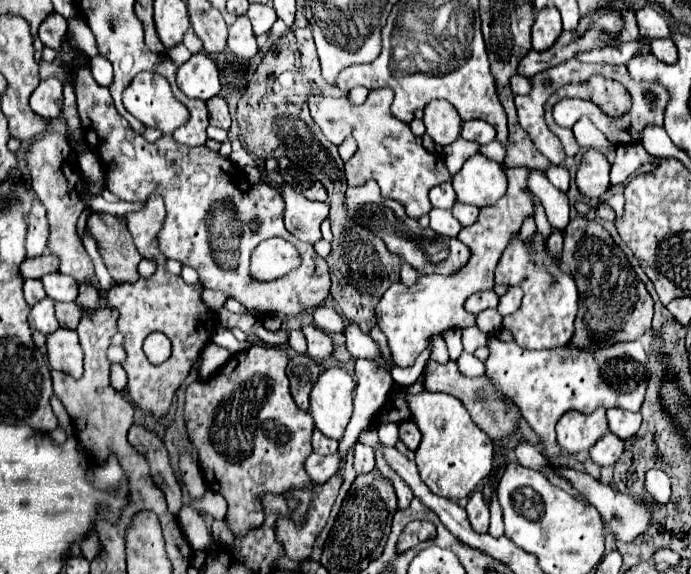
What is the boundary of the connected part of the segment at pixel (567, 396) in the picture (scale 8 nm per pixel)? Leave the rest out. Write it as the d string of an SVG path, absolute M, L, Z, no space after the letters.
M491 336L487 378L503 390L523 412L527 424L541 436L547 456L559 456L555 424L567 410L591 414L595 408L623 408L639 412L649 380L649 356L641 342L619 342L595 352L575 348L525 350L515 342L501 342Z

